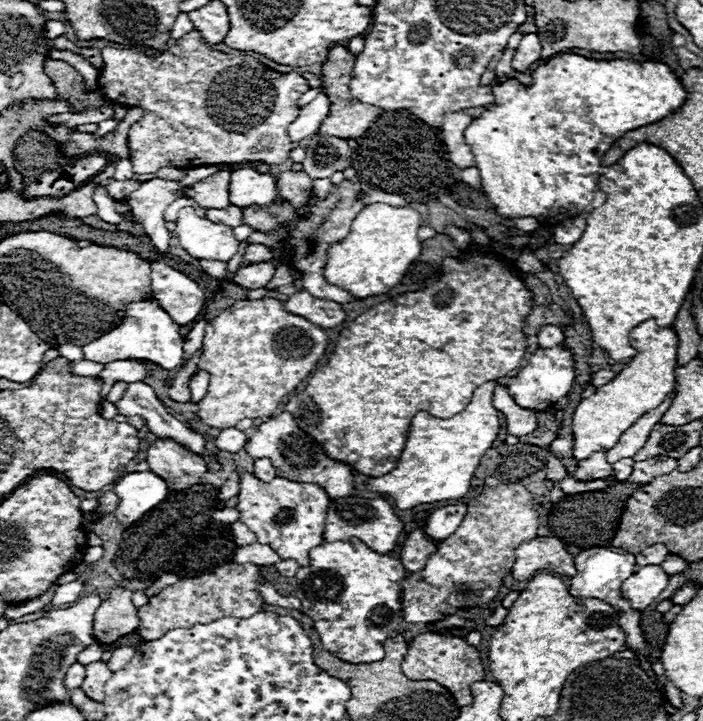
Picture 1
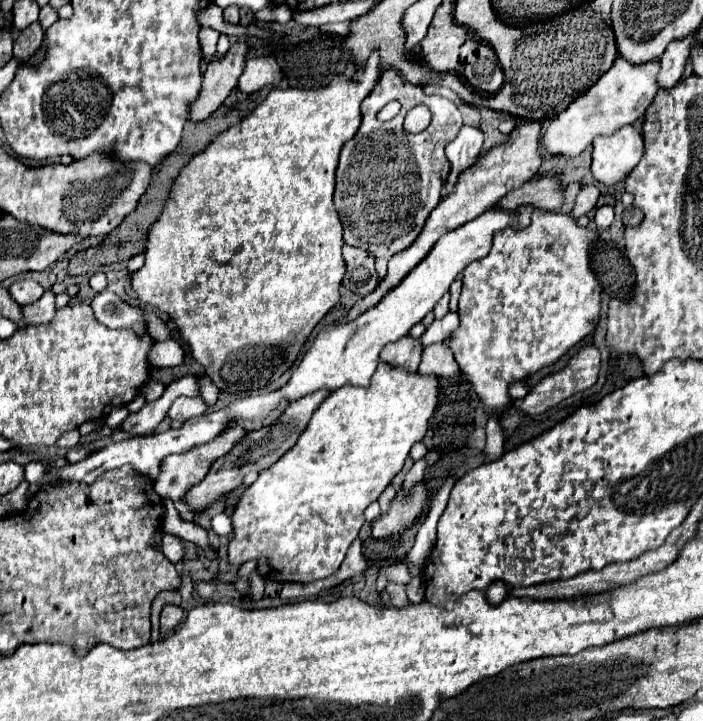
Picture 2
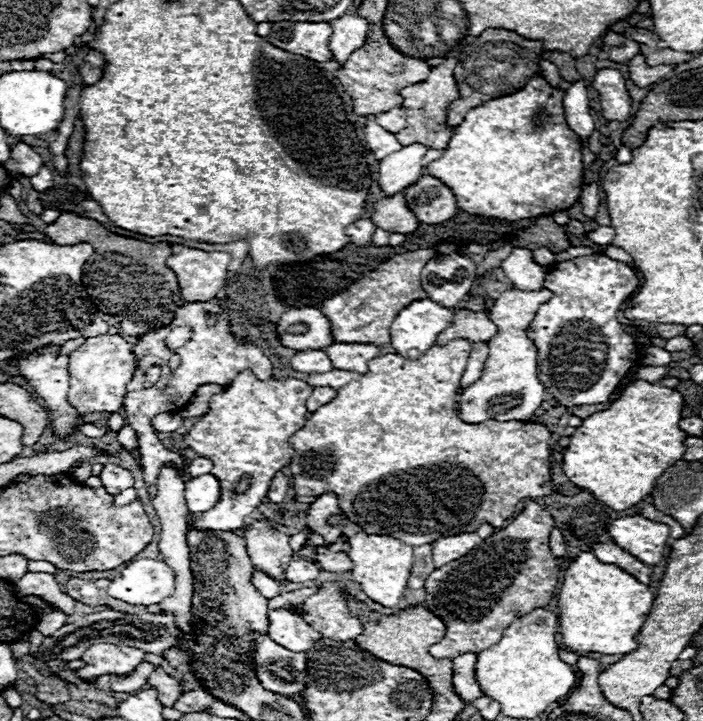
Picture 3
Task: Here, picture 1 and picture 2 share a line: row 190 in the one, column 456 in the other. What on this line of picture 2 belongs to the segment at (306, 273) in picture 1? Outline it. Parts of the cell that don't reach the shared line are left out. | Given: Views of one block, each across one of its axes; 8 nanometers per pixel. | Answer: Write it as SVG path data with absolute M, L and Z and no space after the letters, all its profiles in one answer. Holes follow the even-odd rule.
M536 210L536 216L532 216L532 224L528 224L528 228L508 226L504 232L496 232L488 256L468 264L464 270L464 286L458 308L460 326L452 332L448 346L490 418L500 416L512 406L508 394L508 386L512 382L526 380L540 368L556 364L572 346L596 330L600 322L602 284L590 268L590 246L598 238L600 232L580 228L568 214Z

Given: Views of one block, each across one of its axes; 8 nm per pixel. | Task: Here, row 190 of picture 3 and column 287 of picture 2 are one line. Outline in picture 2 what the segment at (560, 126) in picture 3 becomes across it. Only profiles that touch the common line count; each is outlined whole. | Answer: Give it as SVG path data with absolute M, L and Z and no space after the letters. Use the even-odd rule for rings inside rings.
M380 362L372 380L370 380L370 386L366 388L340 388L340 392L332 392L332 396L328 396L320 406L318 410L314 412L308 428L302 432L302 436L298 438L296 446L292 450L288 450L276 464L272 464L270 468L262 470L258 480L244 490L234 514L232 514L232 524L234 524L234 540L230 542L228 546L228 556L230 556L230 564L234 566L242 566L244 562L248 560L258 560L258 572L264 576L264 578L276 578L278 576L268 576L272 572L282 572L284 574L284 582L292 580L292 582L314 582L314 580L322 580L322 578L328 578L332 574L336 574L336 570L340 568L342 560L344 560L344 554L346 550L350 548L350 544L356 540L358 532L360 532L360 526L364 524L364 510L368 504L376 502L378 496L386 490L386 486L392 482L392 478L402 470L406 458L408 458L408 452L410 448L416 444L416 442L422 442L422 438L426 436L428 432L428 420L432 418L436 406L438 406L438 396L440 396L440 378L436 374L418 374L418 372L408 372L406 368L400 368L400 366L392 366L392 364L386 364L386 362Z

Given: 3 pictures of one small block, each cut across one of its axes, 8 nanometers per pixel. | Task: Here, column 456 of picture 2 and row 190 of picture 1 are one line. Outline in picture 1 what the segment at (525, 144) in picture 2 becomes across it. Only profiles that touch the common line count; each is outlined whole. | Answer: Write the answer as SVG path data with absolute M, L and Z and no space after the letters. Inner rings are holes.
M220 170L216 174L206 176L204 180L192 184L190 188L184 188L184 196L196 200L202 208L226 208L228 202L228 180L230 172Z

